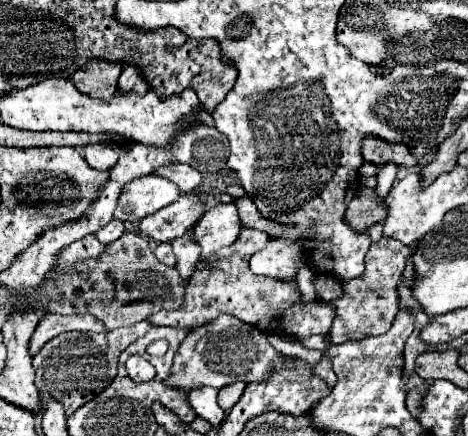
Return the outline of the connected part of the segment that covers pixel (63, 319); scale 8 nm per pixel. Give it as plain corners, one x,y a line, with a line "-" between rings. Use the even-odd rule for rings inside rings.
48,313
40,319
32,341
30,341
30,353
34,355
46,341
52,337
66,333
66,331
92,331
92,333
104,333
106,327
98,317
92,315
60,315
60,313

